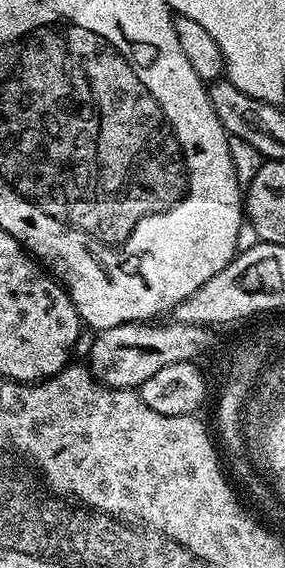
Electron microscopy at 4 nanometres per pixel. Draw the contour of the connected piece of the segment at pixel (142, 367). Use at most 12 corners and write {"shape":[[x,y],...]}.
{"shape":[[144,322],[95,333],[87,367],[107,388],[139,389],[196,362],[203,324]]}

